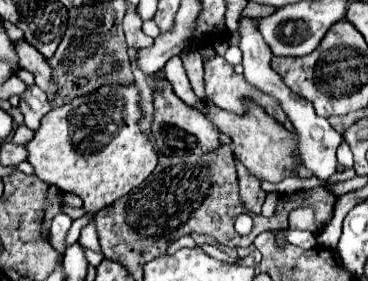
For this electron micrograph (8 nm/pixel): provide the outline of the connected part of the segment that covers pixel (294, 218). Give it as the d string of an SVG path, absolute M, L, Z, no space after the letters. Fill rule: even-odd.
M297 208L289 214L289 228L297 230L309 230L313 234L321 232L321 226L313 222L313 210L311 208Z

